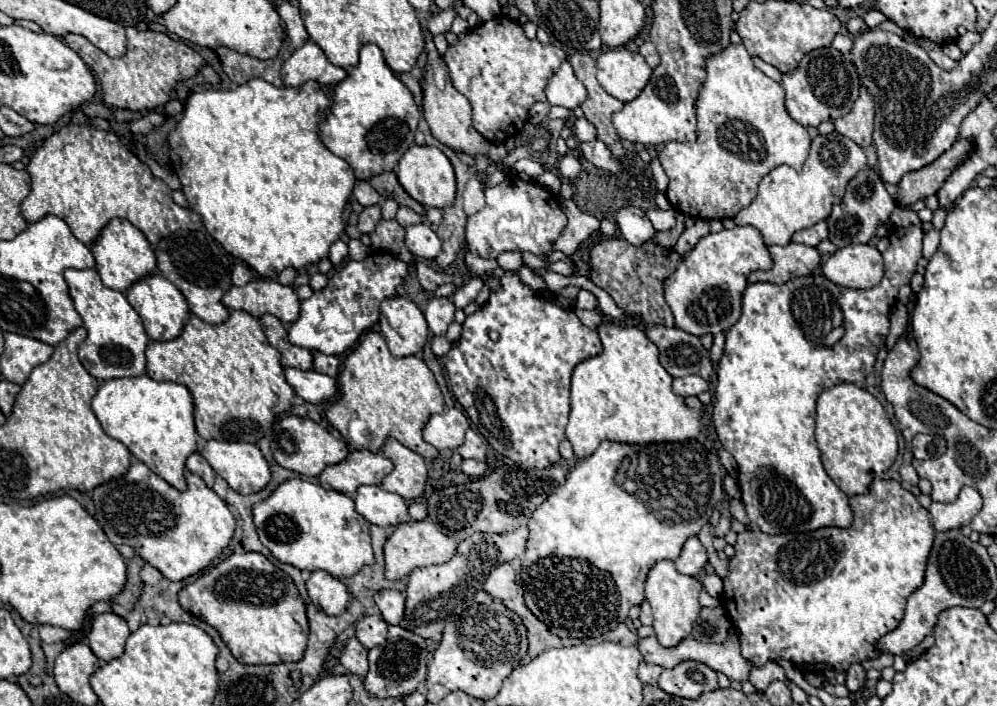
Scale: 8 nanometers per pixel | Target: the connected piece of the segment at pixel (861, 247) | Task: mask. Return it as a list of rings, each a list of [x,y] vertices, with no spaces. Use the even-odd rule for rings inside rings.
[[[856,243],[832,253],[822,265],[824,277],[832,283],[852,289],[870,289],[884,275],[884,261],[874,245]]]

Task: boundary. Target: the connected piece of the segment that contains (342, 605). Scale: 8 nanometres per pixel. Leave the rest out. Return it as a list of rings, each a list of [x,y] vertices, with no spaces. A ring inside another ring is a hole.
[[[314,571],[306,587],[312,603],[322,607],[322,611],[326,611],[328,615],[340,615],[350,605],[350,593],[346,585],[326,571]]]

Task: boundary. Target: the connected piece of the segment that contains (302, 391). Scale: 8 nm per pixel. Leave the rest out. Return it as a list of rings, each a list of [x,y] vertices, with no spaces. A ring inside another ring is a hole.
[[[286,369],[286,381],[294,387],[296,395],[306,399],[308,403],[324,403],[336,395],[336,379],[318,373],[318,371],[302,371],[302,369]]]

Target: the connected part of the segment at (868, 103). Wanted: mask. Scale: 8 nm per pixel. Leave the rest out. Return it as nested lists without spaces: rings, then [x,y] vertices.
[[[860,87],[860,95],[852,107],[852,111],[834,121],[836,131],[860,147],[872,145],[872,129],[874,129],[874,101],[868,89]]]

